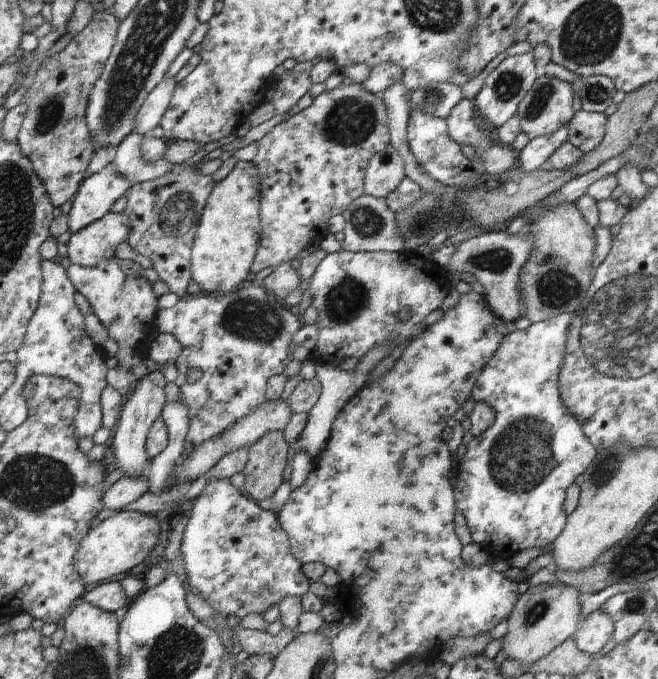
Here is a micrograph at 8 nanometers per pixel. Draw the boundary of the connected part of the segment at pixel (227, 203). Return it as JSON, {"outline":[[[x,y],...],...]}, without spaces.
{"outline":[[[239,162],[225,180],[213,186],[213,194],[205,206],[201,224],[197,226],[193,248],[193,280],[203,292],[235,292],[243,286],[249,272],[253,272],[263,232],[261,206],[263,186],[255,162]]]}

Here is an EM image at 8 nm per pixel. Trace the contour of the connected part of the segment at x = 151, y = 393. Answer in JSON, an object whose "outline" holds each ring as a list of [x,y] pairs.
{"outline":[[[153,372],[141,378],[141,382],[137,384],[137,388],[133,390],[131,396],[127,396],[127,404],[123,406],[123,414],[119,418],[117,424],[117,434],[113,436],[111,444],[115,448],[115,460],[119,470],[123,472],[123,476],[145,476],[149,466],[151,466],[151,454],[147,450],[147,442],[149,442],[149,432],[153,430],[153,424],[163,418],[167,396],[165,396],[165,386],[167,386],[167,378],[163,376],[163,372]]]}

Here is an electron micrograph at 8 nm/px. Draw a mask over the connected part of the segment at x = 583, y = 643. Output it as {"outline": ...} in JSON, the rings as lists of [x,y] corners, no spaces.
{"outline":[[[601,610],[591,612],[589,616],[579,620],[577,632],[571,636],[577,644],[577,648],[589,656],[595,656],[605,642],[611,638],[613,634],[613,618]]]}

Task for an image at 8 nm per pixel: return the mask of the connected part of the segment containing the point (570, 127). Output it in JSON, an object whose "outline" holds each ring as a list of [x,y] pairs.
{"outline":[[[575,112],[575,116],[565,124],[567,126],[567,142],[577,146],[583,154],[591,152],[593,148],[603,142],[605,136],[605,114],[589,114],[589,112]]]}

